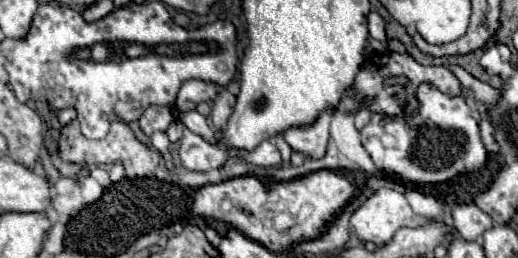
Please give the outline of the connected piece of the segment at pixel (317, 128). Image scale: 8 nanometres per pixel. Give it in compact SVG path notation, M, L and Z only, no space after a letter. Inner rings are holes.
M334 108L324 110L320 114L320 118L310 126L288 128L286 134L284 134L286 142L292 146L292 150L304 152L310 158L324 156L326 144L328 144L328 126L330 126L332 114L334 114Z

